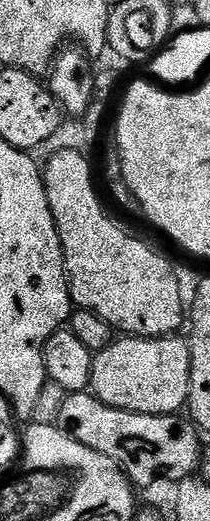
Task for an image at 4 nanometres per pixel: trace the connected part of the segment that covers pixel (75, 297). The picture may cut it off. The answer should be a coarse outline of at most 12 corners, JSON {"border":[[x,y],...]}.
{"border":[[92,165],[42,169],[73,306],[117,334],[186,321],[176,269],[104,214]]}

